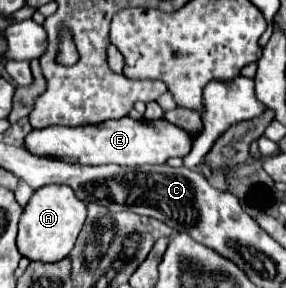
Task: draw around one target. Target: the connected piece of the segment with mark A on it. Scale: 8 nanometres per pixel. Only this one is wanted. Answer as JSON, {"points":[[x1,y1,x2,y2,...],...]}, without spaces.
{"points":[[43,186,33,192,25,212,19,220,17,248,21,256,37,262,59,262,75,246,77,234,81,232,87,218,87,206,67,186]]}

